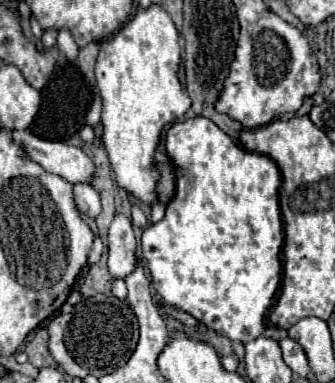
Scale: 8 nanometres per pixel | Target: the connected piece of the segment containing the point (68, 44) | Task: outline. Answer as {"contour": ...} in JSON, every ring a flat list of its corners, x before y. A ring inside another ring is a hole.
{"contour":[[62,29,58,32,57,47,63,52,70,62,74,62,78,56,79,47,76,45,70,31]]}

